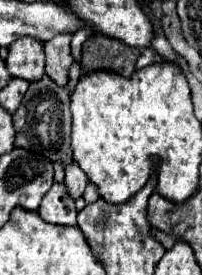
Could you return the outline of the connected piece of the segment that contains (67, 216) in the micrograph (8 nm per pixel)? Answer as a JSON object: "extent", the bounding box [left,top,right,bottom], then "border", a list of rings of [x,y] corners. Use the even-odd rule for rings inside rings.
{"extent":[37,183,77,225],"border":[[[55,183],[41,201],[37,211],[47,223],[77,225],[77,209],[73,197],[67,193],[65,183]]]}

